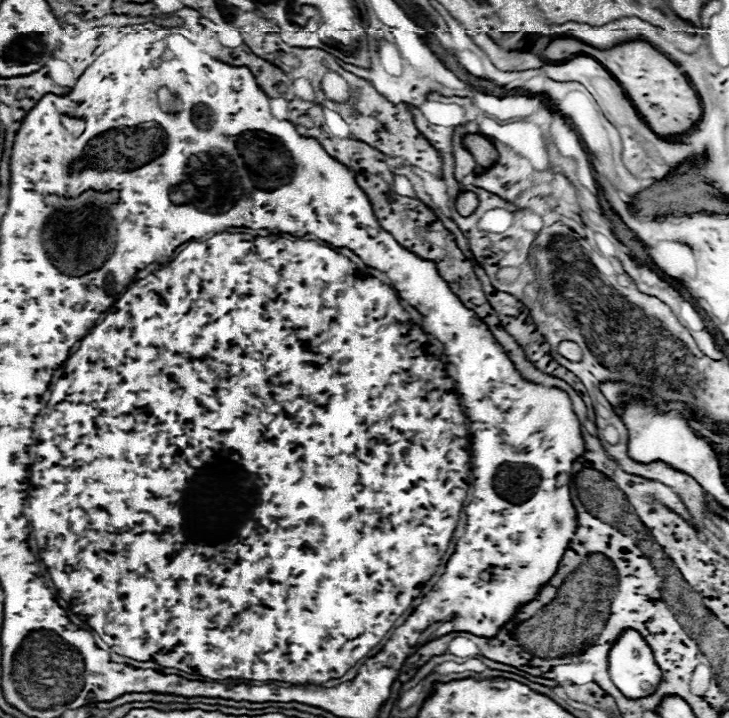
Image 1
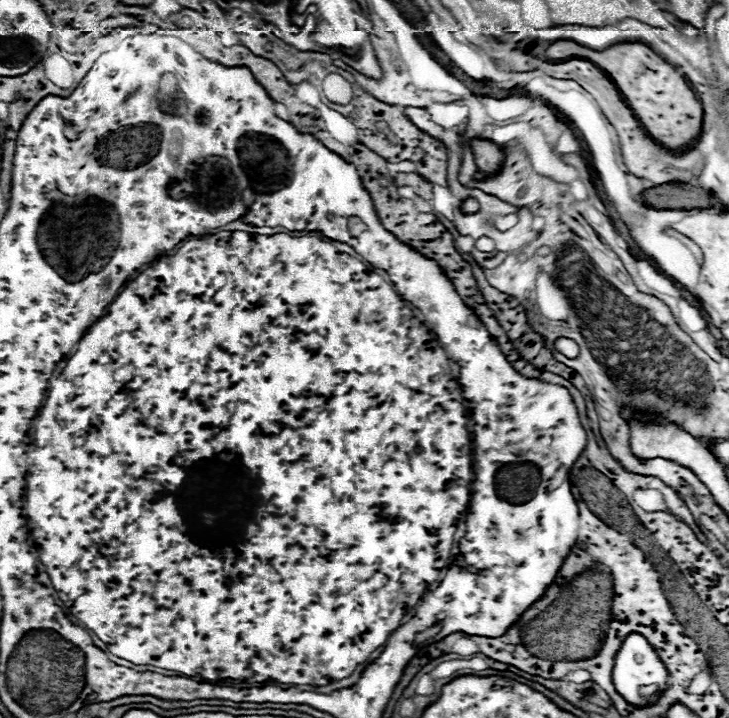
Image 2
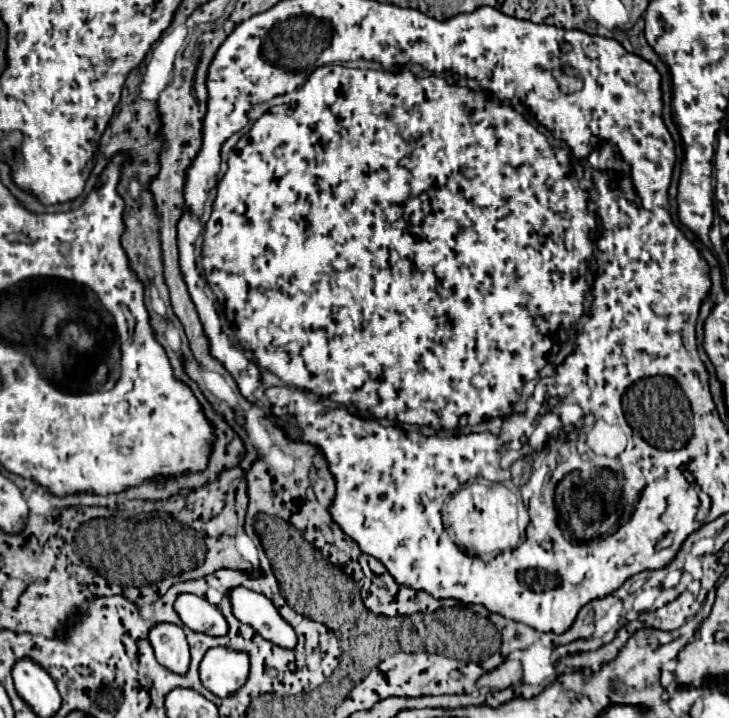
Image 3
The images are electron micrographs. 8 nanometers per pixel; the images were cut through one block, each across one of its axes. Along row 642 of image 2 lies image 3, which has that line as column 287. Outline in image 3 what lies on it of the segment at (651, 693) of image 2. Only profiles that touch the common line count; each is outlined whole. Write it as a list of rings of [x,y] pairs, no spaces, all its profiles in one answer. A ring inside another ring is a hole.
[[[242,586],[230,590],[228,596],[232,602],[232,612],[240,622],[252,626],[262,638],[282,648],[296,648],[296,632],[288,622],[284,622],[272,600]]]

